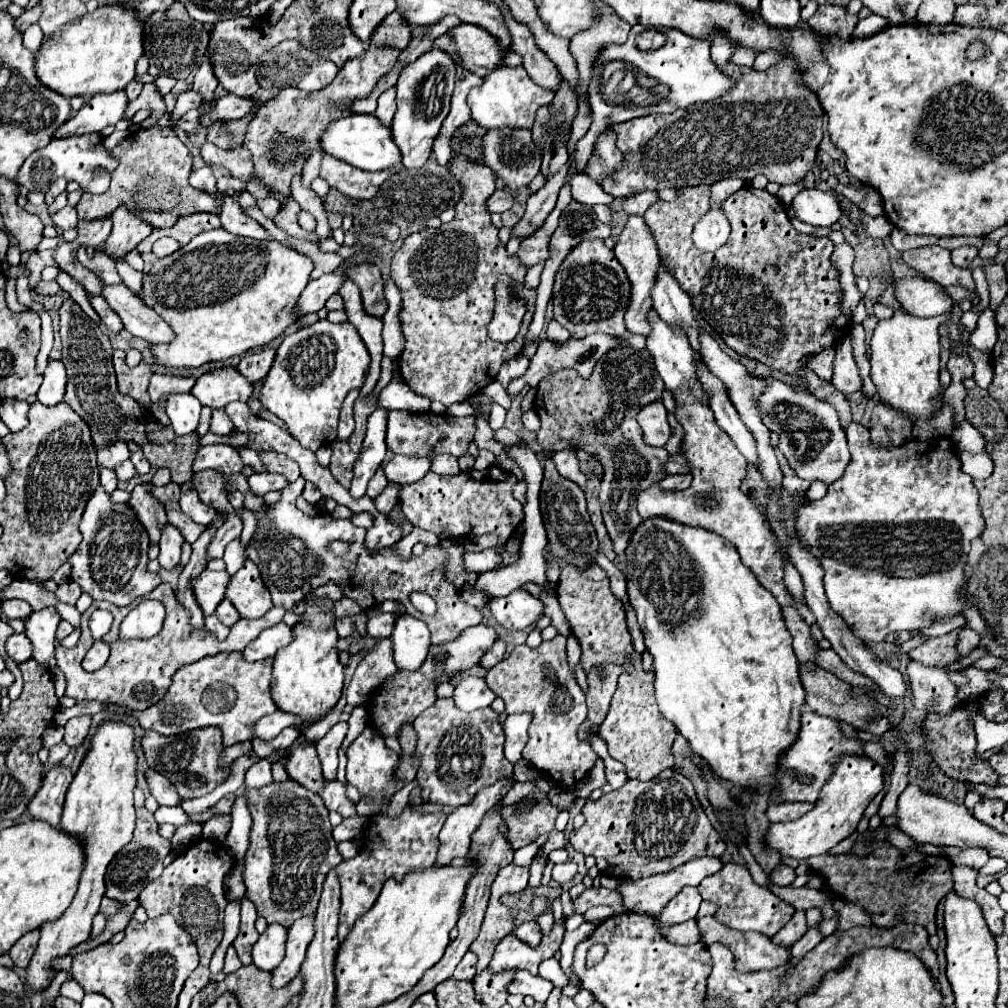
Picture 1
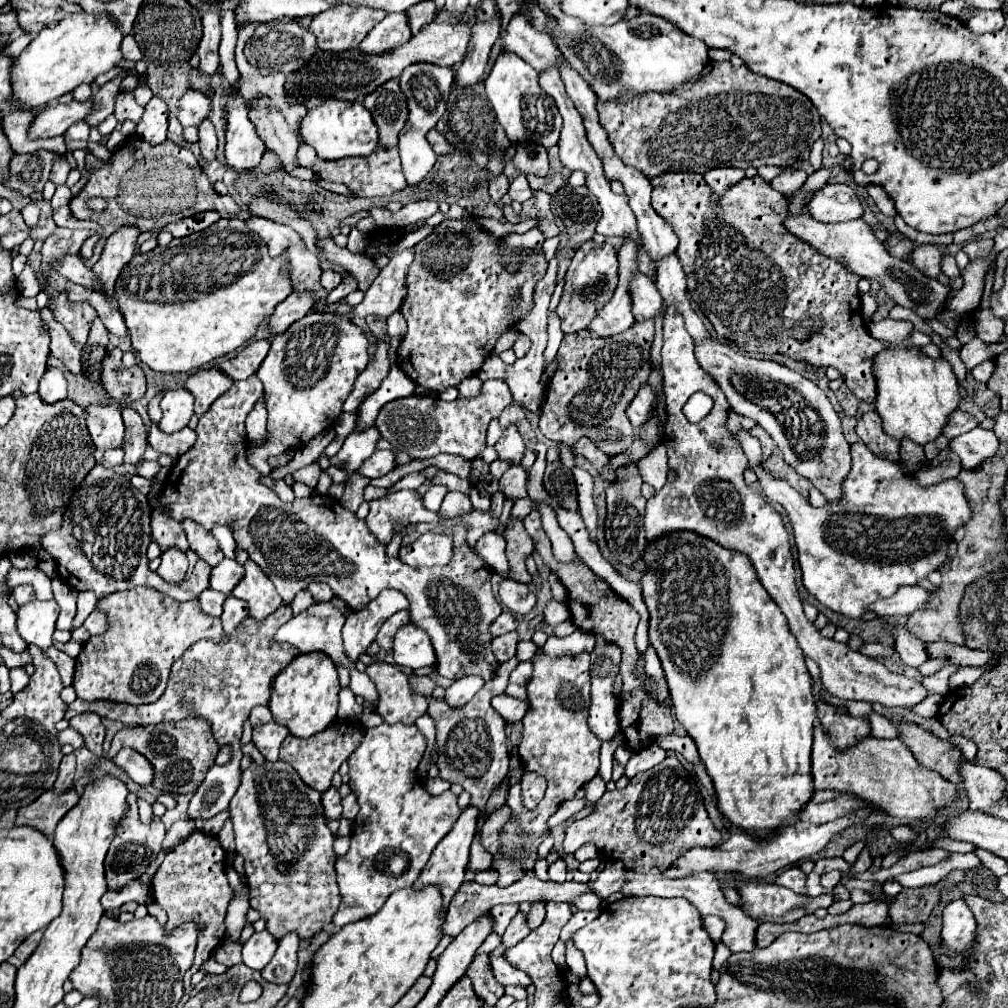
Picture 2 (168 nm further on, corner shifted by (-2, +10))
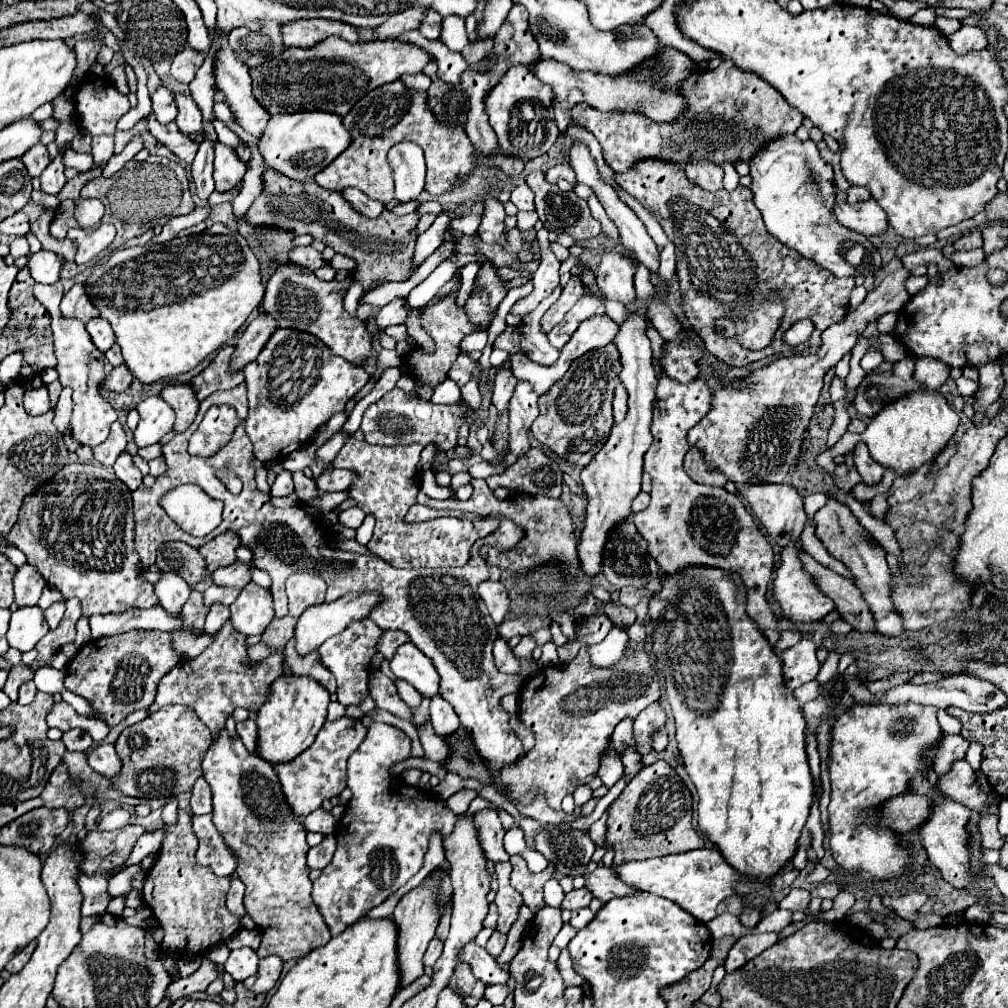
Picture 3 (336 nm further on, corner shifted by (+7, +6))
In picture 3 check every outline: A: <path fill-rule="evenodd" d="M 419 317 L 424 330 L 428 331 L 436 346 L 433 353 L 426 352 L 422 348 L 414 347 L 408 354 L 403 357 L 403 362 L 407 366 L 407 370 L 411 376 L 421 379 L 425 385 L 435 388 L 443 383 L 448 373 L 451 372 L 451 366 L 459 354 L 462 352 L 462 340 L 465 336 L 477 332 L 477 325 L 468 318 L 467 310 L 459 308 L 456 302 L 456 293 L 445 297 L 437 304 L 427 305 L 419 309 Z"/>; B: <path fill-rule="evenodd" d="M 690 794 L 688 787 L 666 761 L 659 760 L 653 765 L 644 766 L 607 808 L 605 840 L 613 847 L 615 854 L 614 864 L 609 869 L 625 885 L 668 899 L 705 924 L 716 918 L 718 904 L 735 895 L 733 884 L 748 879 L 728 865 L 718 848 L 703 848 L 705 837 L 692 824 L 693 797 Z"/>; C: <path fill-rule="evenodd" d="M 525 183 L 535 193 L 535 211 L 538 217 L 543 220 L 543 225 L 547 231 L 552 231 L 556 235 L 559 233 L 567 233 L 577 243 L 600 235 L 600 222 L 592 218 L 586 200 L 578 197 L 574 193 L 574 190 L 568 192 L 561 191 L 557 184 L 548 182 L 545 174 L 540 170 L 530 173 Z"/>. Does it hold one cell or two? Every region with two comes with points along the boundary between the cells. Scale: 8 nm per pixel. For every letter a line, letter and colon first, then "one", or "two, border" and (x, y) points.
A: one
B: two, border (702, 848), (693, 848), (685, 852), (638, 860), (626, 860), (622, 863), (614, 864)
C: one

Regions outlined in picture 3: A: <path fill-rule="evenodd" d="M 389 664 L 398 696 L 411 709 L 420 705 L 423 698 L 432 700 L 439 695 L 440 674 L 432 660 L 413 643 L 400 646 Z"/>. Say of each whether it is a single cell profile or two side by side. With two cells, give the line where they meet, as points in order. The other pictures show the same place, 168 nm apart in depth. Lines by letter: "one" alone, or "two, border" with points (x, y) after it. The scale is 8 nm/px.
A: two, border (395, 678), (406, 680), (423, 697)

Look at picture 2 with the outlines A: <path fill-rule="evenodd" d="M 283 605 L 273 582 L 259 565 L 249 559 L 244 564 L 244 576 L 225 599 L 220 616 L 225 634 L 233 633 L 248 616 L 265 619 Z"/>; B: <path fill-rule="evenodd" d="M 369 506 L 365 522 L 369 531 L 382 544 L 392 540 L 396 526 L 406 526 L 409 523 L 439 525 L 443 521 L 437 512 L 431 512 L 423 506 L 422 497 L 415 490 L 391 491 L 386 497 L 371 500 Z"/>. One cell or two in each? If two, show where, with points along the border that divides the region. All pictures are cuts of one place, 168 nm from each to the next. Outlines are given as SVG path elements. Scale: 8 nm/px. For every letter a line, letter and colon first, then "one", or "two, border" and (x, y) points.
A: two, border (231, 594), (245, 602), (249, 615)
B: one

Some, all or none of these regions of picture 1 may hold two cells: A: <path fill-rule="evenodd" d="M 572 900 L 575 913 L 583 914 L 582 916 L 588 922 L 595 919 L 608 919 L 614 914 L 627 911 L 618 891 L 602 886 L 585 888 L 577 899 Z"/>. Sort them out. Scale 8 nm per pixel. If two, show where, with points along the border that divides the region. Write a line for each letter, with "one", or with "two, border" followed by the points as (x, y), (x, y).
A: two, border (615, 913), (609, 905), (595, 905), (590, 907), (584, 914)

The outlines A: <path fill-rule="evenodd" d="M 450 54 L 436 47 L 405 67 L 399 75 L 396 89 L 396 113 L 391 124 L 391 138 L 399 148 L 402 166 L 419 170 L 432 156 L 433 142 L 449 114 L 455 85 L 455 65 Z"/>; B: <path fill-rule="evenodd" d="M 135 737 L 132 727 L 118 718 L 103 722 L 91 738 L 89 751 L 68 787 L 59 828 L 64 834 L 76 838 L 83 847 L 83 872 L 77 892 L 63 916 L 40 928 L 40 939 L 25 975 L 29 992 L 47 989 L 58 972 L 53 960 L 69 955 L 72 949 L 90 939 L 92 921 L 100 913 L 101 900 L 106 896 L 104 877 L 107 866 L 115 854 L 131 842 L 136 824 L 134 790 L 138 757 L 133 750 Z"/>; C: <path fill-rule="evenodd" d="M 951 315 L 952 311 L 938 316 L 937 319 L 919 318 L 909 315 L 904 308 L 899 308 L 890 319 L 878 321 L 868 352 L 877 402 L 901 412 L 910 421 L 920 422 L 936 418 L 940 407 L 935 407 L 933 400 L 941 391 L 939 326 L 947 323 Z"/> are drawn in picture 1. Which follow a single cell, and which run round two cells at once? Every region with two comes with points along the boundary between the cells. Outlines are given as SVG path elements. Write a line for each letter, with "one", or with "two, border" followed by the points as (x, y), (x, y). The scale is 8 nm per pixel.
A: one
B: one
C: one

